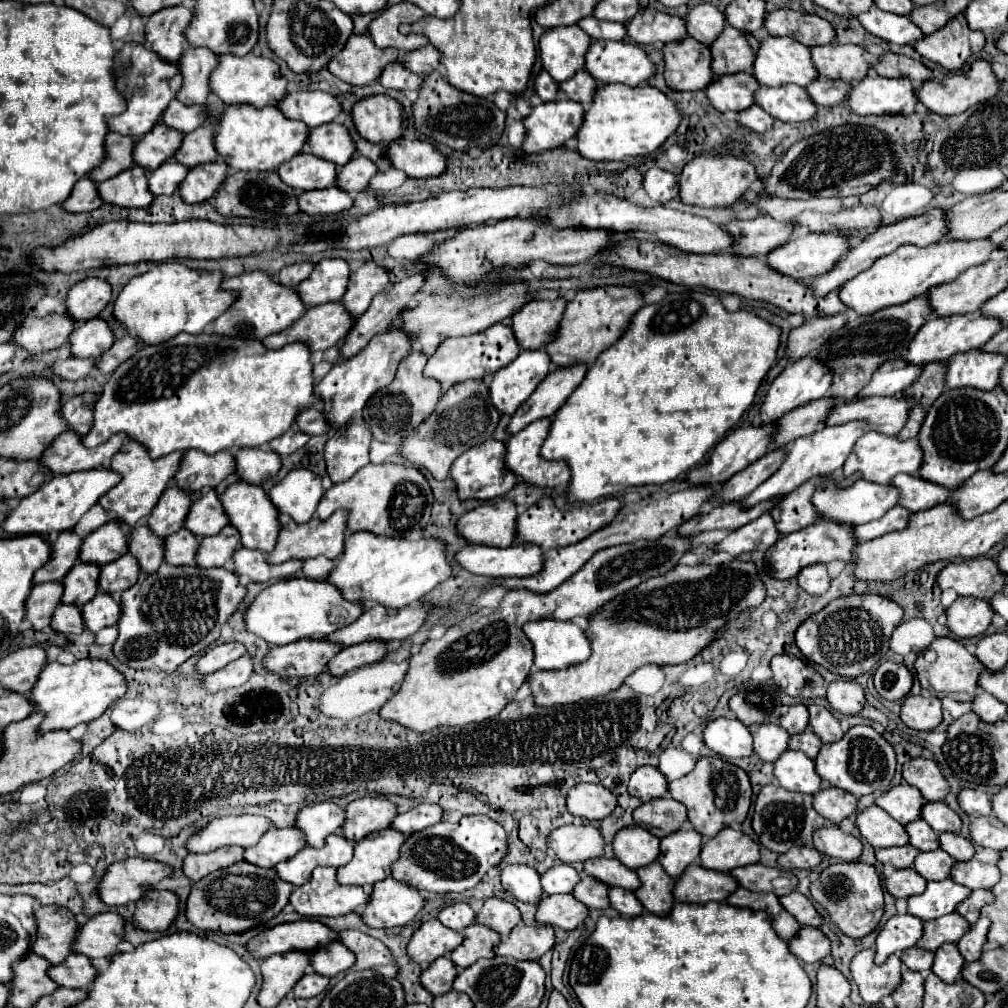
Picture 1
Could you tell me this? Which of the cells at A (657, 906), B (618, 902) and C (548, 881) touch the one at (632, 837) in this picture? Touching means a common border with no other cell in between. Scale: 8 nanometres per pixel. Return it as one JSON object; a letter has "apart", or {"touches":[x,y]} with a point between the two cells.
{"A":{"touches":[645,864]},"B":"apart","C":"apart"}

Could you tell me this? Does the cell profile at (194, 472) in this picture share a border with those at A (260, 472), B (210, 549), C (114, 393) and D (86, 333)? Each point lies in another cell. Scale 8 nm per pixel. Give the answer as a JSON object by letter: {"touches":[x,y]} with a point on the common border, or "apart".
{"A":{"touches":[235,461]},"B":"apart","C":{"touches":[209,453]},"D":"apart"}

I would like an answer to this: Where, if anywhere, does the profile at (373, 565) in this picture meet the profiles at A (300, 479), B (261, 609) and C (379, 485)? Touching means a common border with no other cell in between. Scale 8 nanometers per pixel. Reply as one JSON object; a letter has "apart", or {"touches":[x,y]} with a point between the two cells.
{"A":"apart","B":{"touches":[344,595]},"C":{"touches":[377,533]}}

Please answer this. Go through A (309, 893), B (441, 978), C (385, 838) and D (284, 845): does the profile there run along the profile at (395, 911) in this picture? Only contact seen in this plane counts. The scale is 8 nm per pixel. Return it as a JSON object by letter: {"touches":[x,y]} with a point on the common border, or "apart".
{"A":{"touches":[368,897]},"B":"apart","C":{"touches":[378,880]},"D":"apart"}

